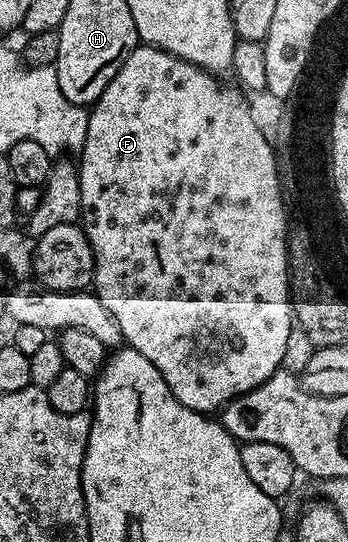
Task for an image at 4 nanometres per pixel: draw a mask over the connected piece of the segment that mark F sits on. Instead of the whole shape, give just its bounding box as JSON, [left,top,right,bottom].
[77,44,296,415]

